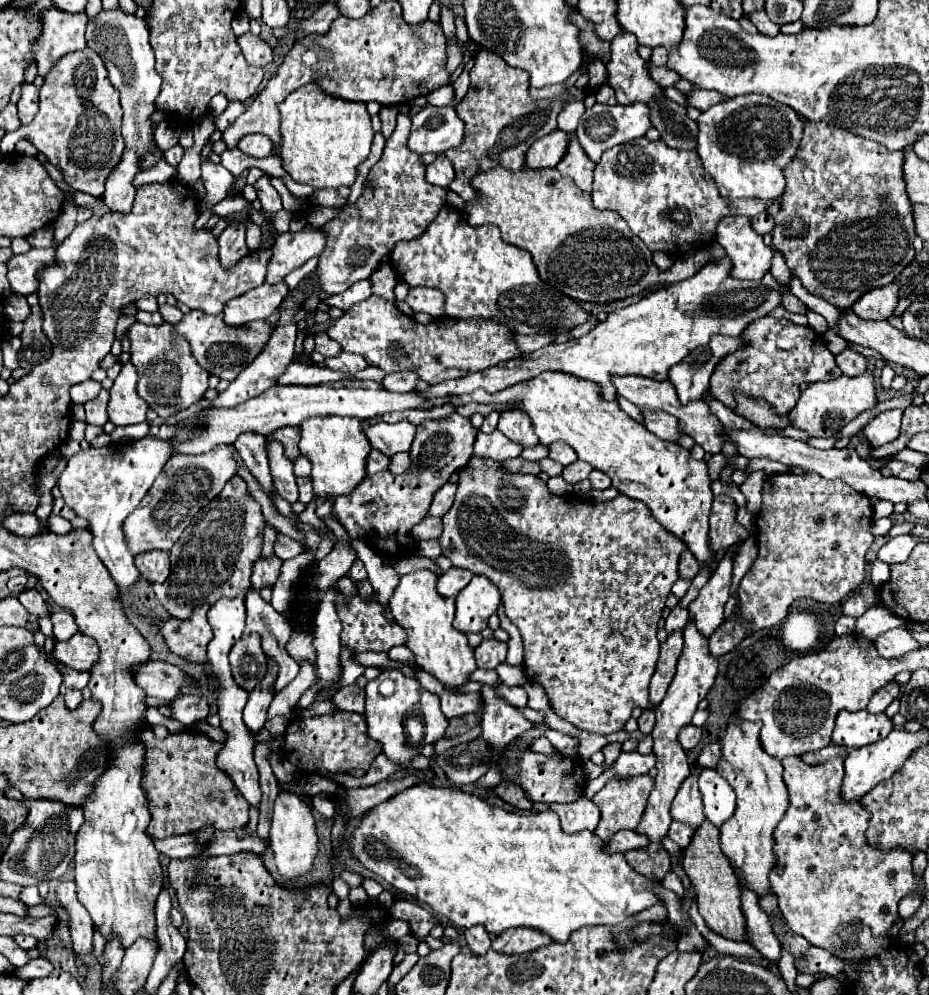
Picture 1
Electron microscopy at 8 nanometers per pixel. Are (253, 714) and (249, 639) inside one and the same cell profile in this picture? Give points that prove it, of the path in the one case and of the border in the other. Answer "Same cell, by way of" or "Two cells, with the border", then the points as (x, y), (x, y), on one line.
Two cells, with the border (249, 693), (254, 691), (254, 688), (263, 680), (263, 677), (266, 677), (268, 673), (268, 658)

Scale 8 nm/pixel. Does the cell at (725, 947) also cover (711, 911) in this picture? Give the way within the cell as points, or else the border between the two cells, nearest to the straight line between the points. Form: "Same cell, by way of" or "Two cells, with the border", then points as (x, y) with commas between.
Two cells, with the border (694, 896), (702, 918), (704, 918), (706, 924), (716, 934), (734, 941), (745, 940)

